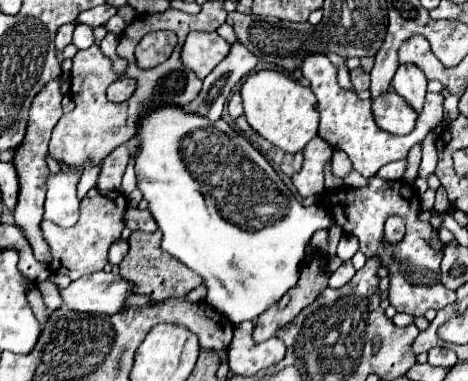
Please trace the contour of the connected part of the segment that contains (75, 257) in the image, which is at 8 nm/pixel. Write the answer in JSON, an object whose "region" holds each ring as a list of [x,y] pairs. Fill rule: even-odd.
{"region":[[[91,188],[81,200],[81,214],[75,226],[59,228],[57,224],[43,220],[43,238],[51,248],[51,274],[67,274],[71,280],[77,280],[85,274],[103,270],[107,264],[109,246],[121,238],[121,232],[125,228],[125,210],[127,200],[121,192],[101,192],[97,188]]]}

